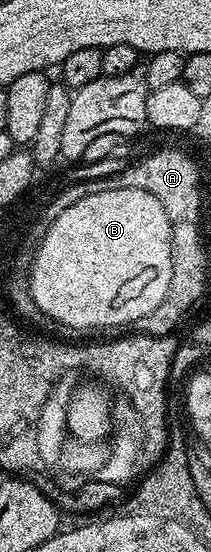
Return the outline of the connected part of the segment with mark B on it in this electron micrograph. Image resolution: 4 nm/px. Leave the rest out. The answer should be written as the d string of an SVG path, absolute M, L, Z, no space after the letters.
M116 189L115 191L98 191L95 195L87 195L87 199L79 199L79 203L71 203L58 217L52 218L46 228L46 237L33 255L33 266L29 271L30 291L34 296L35 303L49 317L50 322L58 321L69 329L109 329L112 325L129 325L140 322L159 303L163 303L163 295L171 287L172 271L172 227L174 222L167 215L163 203L155 199L148 191L138 189Z

